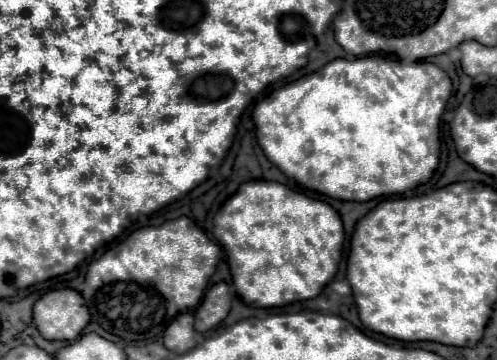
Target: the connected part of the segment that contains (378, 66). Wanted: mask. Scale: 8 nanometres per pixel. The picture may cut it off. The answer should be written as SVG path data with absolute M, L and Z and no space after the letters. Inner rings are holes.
M369 55L369 57L357 57L353 61L347 59L335 59L329 65L325 65L319 73L311 73L299 81L287 83L275 91L271 91L267 97L263 97L255 109L253 109L253 121L255 121L255 131L257 131L257 143L265 151L267 159L277 165L287 177L295 179L299 185L305 189L323 193L333 199L343 199L343 201L369 201L381 195L401 195L407 189L415 189L427 183L439 163L437 157L437 147L439 147L441 115L445 111L445 103L451 95L451 79L443 69L439 69L433 63L411 63L411 65L401 65L399 61L391 61L387 57L379 55Z

